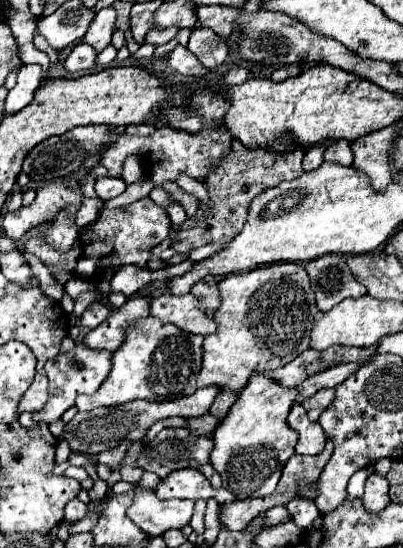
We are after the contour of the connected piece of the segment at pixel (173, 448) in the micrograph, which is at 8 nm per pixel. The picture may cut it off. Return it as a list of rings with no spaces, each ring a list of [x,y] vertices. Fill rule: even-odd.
[[[163,429],[153,441],[143,439],[139,443],[141,453],[135,467],[151,471],[161,479],[175,469],[209,463],[209,451],[213,449],[211,437],[189,435],[187,429]]]

